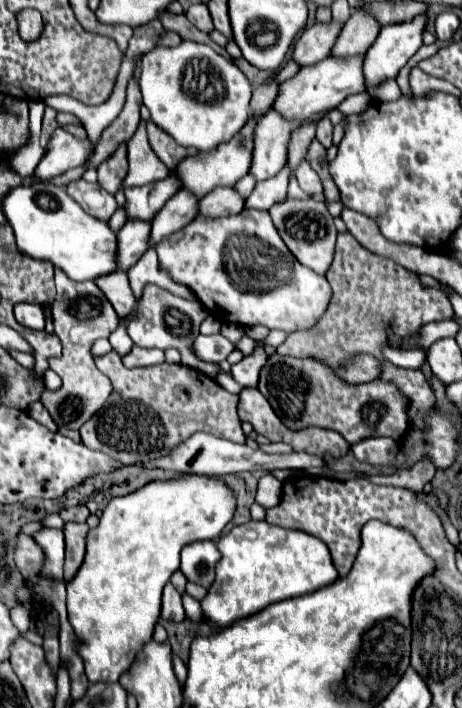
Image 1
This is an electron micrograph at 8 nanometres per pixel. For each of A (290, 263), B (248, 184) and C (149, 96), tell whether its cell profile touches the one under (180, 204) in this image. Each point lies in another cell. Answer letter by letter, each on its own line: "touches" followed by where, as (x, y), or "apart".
A: touches (174, 232)
B: apart
C: apart

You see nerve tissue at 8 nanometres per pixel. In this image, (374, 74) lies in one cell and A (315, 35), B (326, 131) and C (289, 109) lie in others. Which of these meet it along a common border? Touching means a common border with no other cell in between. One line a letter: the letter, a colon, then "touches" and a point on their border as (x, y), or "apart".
A: apart
B: apart
C: touches (362, 73)

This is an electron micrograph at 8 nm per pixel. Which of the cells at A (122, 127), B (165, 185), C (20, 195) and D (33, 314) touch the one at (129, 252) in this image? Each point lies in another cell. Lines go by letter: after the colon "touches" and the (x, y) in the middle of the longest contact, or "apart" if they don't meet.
A: apart
B: touches (139, 219)
C: touches (115, 251)
D: apart

